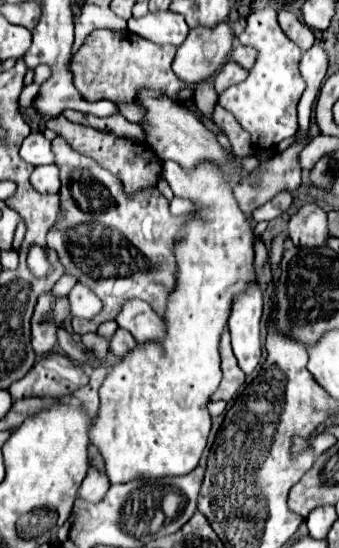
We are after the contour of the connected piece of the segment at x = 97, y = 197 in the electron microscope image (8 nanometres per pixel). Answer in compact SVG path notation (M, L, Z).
M62 137L52 139L52 153L56 157L56 167L60 169L60 217L56 225L48 233L48 247L56 249L60 263L64 265L64 273L76 277L78 283L88 285L102 301L102 311L92 319L90 325L80 325L80 319L72 319L72 327L78 335L84 335L88 331L96 331L100 323L112 321L120 305L130 297L140 297L142 301L150 303L150 307L162 317L166 311L166 299L174 289L174 269L176 259L172 253L172 239L174 233L180 229L180 225L186 221L186 215L174 217L168 211L168 200L160 195L156 189L140 191L132 197L128 197L122 191L122 183L118 177L114 177L110 171L102 169L94 159L88 159L86 155L76 153Z

